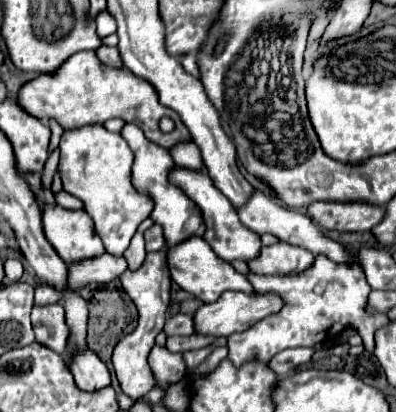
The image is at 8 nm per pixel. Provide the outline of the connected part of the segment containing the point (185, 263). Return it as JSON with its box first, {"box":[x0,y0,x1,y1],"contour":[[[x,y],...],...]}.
{"box":[166,237,254,303],"contour":[[[188,237],[182,243],[178,243],[176,247],[170,247],[166,251],[166,259],[168,259],[168,269],[170,269],[170,277],[188,293],[192,293],[194,297],[202,299],[204,303],[214,303],[220,297],[220,291],[244,291],[244,293],[254,293],[250,281],[246,279],[246,275],[238,273],[230,263],[218,259],[218,255],[214,255],[214,251],[210,249],[210,245],[202,239],[202,237]]]}

